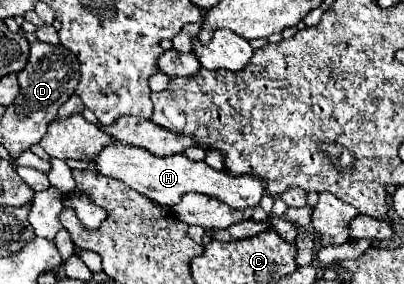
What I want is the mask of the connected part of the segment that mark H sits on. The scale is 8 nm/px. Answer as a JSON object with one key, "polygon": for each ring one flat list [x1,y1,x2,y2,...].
{"polygon":[[112,142,104,146,98,154,98,158,92,160,94,168,102,172,106,178,114,178,124,182,126,186,138,190,140,194,148,196,160,206,172,208,184,194,188,192,200,192,212,198,218,198,220,202,232,206,232,208,256,208,260,204,260,198,264,196,266,184,256,176,228,176,224,170,216,172,206,162,194,162,186,158,184,154,172,154,166,158,158,158,150,154,148,150,134,148,134,146,122,146,118,142]]}

